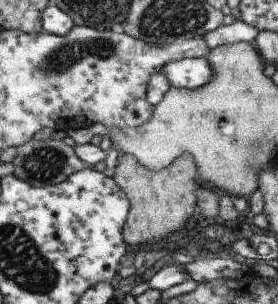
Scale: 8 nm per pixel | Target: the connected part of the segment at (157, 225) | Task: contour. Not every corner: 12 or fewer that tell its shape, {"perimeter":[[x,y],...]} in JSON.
{"perimeter":[[119,153],[112,179],[130,200],[125,244],[163,241],[196,210],[189,154],[143,168]]}

